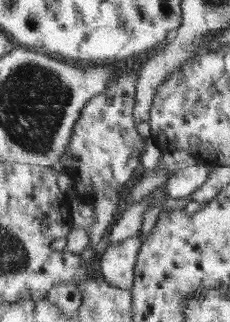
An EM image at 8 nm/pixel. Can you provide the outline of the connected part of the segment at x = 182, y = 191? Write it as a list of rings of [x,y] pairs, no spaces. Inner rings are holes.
[[[196,164],[176,170],[166,181],[167,197],[182,199],[192,195],[208,181],[208,172],[206,164]]]

